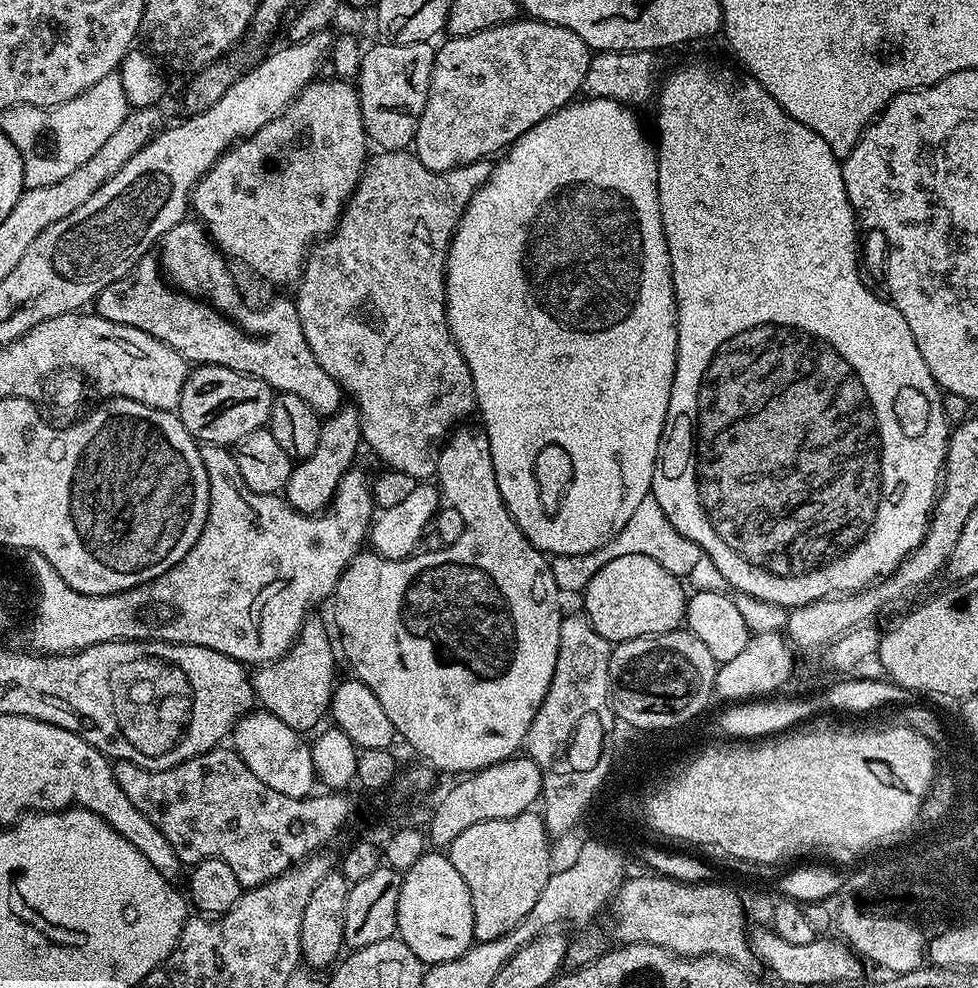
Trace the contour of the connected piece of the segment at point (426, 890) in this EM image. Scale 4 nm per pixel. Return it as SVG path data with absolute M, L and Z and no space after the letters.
M440 850L425 851L424 855L403 873L403 877L402 890L398 894L398 918L396 919L396 931L399 939L404 940L406 946L410 946L410 950L414 950L414 954L418 954L418 958L426 966L450 962L454 958L466 954L466 950L471 948L474 943L474 906L470 906L470 890L466 886L466 882L462 882L462 874L458 874L458 870L454 870L454 866L448 860L447 855Z

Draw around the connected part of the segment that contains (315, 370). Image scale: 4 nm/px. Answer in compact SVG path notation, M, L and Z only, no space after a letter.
M185 218L166 230L166 234L156 240L156 245L126 275L110 282L106 290L98 293L94 301L95 315L122 326L134 326L158 338L182 354L189 365L226 366L266 382L276 392L298 394L298 398L302 398L302 402L306 402L306 406L321 418L334 415L345 403L346 393L334 378L330 378L330 374L326 374L326 370L322 370L322 366L318 366L318 358L314 358L302 334L295 299L276 296L265 308L244 308L243 298L223 284L228 276L229 261L214 247L207 228L191 219Z

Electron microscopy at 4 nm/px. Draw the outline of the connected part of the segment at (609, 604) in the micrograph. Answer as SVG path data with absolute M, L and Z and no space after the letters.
M627 554L607 562L590 579L582 593L582 612L594 630L610 642L674 632L685 623L688 611L688 596L680 584L683 584L681 577L670 573L646 554Z

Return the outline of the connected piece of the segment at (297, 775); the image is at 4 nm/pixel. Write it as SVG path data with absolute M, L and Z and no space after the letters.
M253 710L236 721L230 733L231 747L240 755L242 762L250 766L250 770L270 790L278 790L278 794L286 794L295 800L303 800L313 795L318 781L311 757L312 745L301 733L295 732L286 722L274 718L274 714L263 710Z

